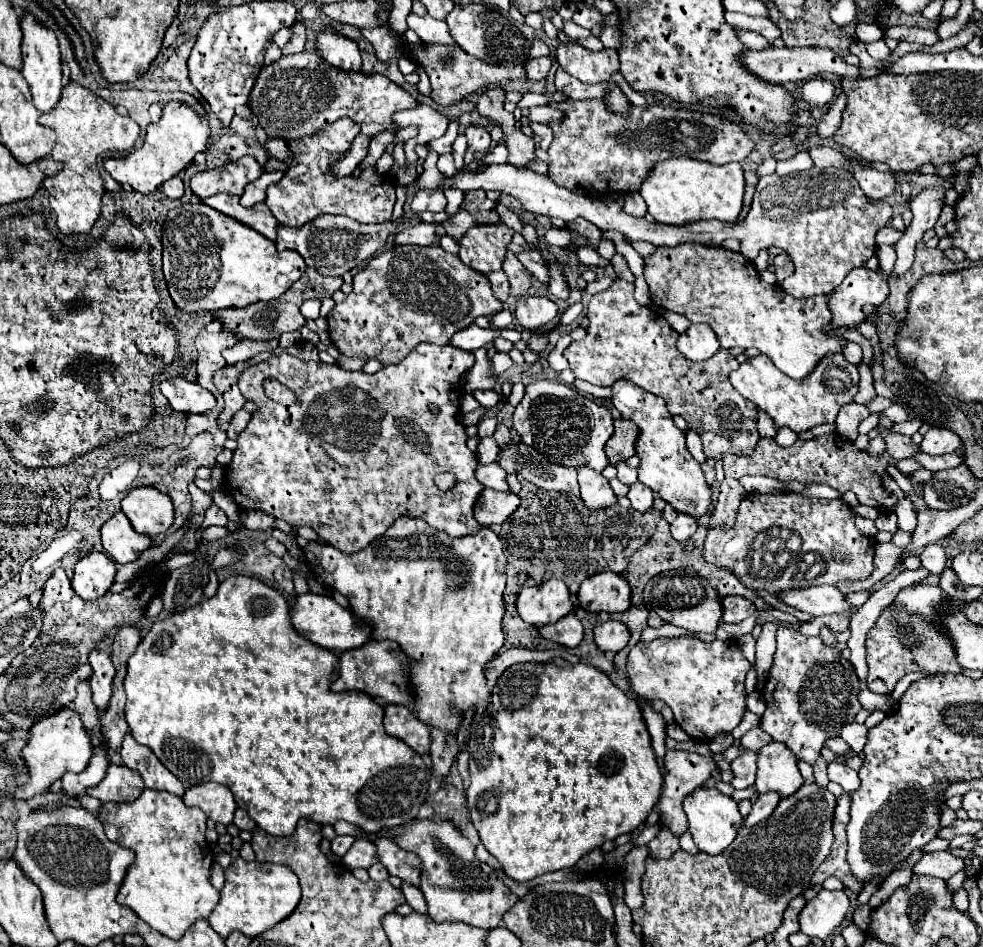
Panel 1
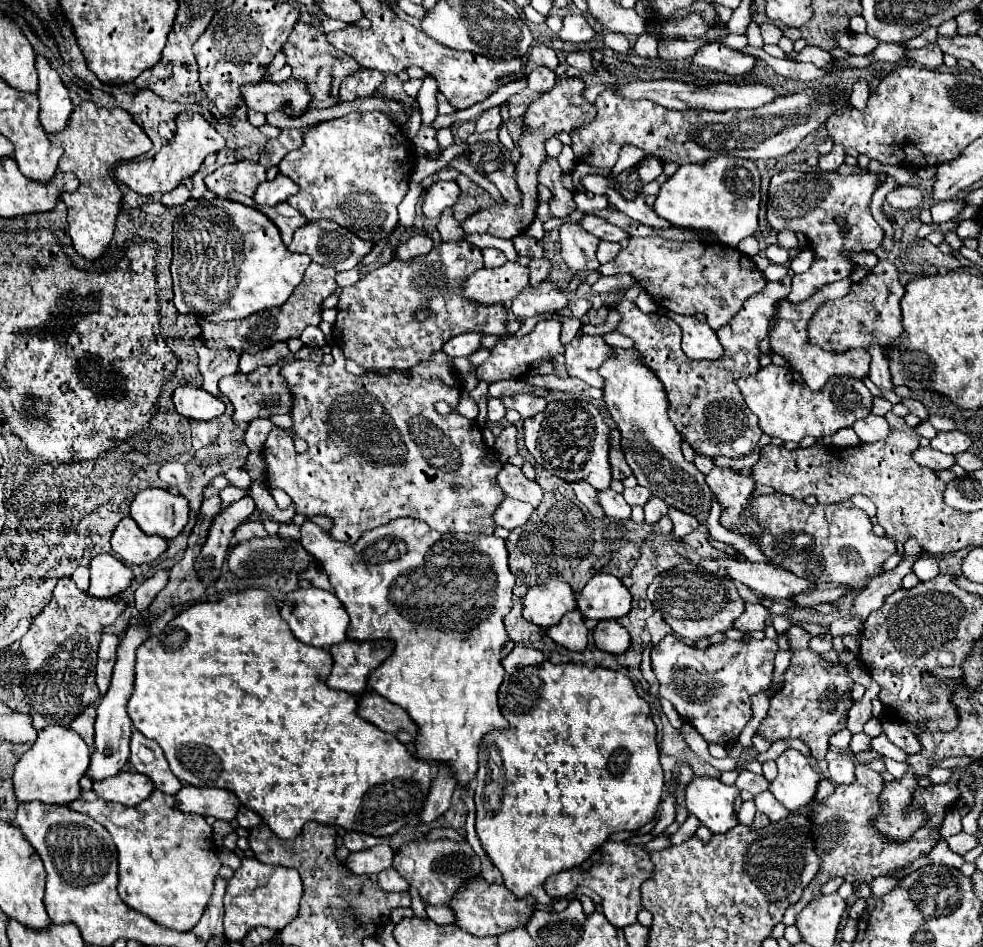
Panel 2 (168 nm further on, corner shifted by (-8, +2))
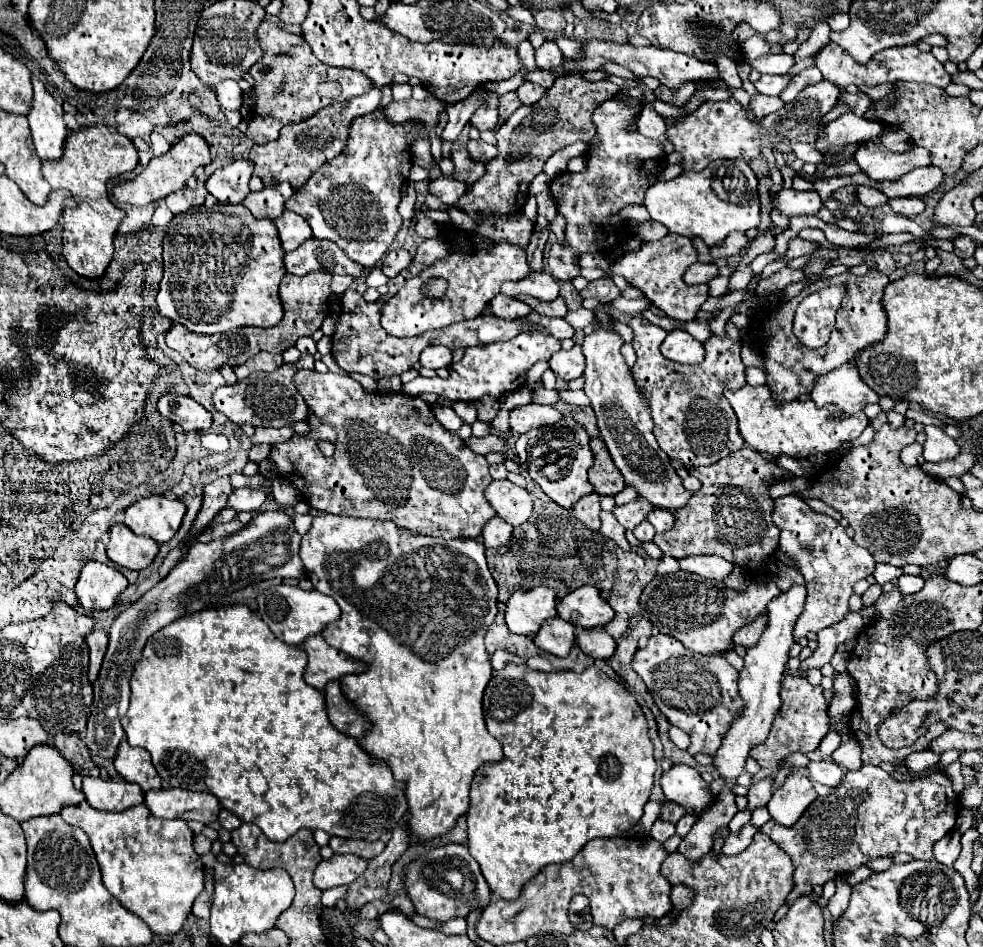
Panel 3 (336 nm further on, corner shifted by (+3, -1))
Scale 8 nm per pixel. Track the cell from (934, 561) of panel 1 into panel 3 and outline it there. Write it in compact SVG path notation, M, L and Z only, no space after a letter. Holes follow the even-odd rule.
M903 574L899 580L897 580L897 586L893 588L899 588L899 592L903 594L915 594L923 588L925 580L921 576L909 576L909 574Z

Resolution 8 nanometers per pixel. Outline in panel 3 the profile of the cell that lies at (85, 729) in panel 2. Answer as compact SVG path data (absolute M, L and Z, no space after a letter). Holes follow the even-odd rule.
M57 734L53 738L53 744L55 744L55 748L59 748L59 752L63 752L63 756L67 760L71 760L71 764L75 768L83 768L83 770L95 768L93 760L91 760L91 754L85 748L79 734Z

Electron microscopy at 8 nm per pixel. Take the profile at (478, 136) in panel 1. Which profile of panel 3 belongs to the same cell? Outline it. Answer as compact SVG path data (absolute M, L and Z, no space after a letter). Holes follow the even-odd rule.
M491 94L487 104L483 104L481 108L475 110L475 114L471 116L469 124L473 128L477 128L479 132L485 130L495 130L499 124L499 112L497 112L497 94Z

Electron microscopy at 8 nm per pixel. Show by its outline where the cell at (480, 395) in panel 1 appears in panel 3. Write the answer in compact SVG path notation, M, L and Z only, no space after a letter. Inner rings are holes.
M541 404L517 406L509 412L509 424L519 434L539 428L543 424L557 424L559 420L561 420L561 414L555 408L541 406Z

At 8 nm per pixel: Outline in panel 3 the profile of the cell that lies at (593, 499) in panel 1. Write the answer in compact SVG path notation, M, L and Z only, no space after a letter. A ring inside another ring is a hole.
M601 512L601 534L615 540L623 550L629 550L629 542L625 538L625 528L617 522L611 512Z

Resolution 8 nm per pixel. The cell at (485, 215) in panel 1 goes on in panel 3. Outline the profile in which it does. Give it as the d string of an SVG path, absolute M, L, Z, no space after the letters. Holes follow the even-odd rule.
M467 150L451 152L451 160L453 160L453 164L455 164L453 178L455 178L455 180L463 180L463 182L467 184L467 188L471 188L471 186L485 174L485 166L483 166L483 164L473 164L473 162L469 160Z

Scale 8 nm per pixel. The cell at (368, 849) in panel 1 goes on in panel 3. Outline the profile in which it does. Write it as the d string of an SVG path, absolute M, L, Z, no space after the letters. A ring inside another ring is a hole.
M333 854L329 860L323 860L313 876L313 884L321 890L333 886L347 886L367 870L367 860L353 854Z

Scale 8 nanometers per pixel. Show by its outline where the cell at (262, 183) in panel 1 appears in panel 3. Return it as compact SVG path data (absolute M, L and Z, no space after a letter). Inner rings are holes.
M281 182L281 184L265 186L259 192L251 192L243 204L253 212L253 216L273 220L281 216L281 212L285 210L285 202L291 198L291 194L293 194L291 184Z

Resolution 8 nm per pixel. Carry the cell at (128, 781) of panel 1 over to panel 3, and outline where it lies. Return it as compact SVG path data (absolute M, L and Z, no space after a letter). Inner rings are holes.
M85 776L83 792L87 796L87 802L99 810L121 812L143 802L141 786L125 780L103 780L103 778Z

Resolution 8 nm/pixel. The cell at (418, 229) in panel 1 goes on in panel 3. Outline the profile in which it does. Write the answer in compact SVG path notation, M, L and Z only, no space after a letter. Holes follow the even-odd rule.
M391 250L385 254L385 258L381 260L381 270L385 276L393 278L397 276L401 270L405 270L409 264L413 262L413 256L407 250Z

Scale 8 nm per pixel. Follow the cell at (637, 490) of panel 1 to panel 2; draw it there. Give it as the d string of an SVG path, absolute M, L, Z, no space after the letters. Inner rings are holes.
M652 497L652 499L644 505L644 513L646 513L646 523L654 525L654 523L658 523L658 519L660 519L662 515L668 513L668 505L666 505L664 501L660 501L658 497Z

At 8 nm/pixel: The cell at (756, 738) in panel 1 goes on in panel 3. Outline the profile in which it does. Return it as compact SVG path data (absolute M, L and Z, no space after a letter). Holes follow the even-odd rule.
M760 807L755 809L752 812L750 822L753 824L757 829L760 829L765 822L771 819L771 816L766 807Z

